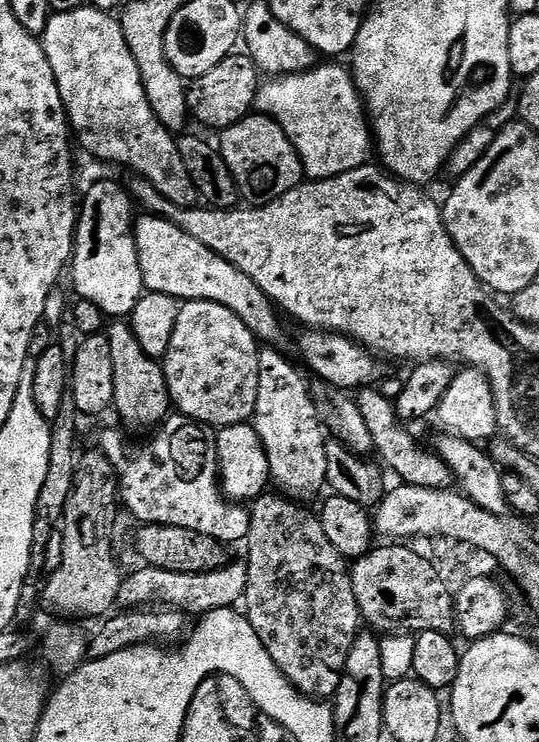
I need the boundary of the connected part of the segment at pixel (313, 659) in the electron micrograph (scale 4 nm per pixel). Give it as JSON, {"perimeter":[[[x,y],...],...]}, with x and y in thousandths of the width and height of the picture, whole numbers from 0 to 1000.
{"perimeter":[[[505,667],[482,668],[464,679],[460,779],[449,819],[527,912],[562,938],[601,946],[622,939],[649,871],[672,846],[649,760],[605,725],[584,689],[570,690],[525,667]]]}

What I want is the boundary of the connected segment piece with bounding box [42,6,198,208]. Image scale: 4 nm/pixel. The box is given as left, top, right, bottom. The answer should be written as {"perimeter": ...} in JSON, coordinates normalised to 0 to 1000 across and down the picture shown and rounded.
{"perimeter":[[[150,8],[128,16],[98,16],[78,50],[82,71],[100,94],[108,121],[115,127],[119,147],[126,150],[132,177],[156,193],[156,199],[186,216],[202,216],[208,221],[232,221],[252,230],[254,239],[276,243],[315,272],[334,280],[353,280],[365,274],[367,260],[338,218],[338,208],[327,195],[328,185],[286,154],[263,116],[263,100],[256,100],[256,84],[234,62],[234,46],[226,46],[221,26],[206,15]]]}

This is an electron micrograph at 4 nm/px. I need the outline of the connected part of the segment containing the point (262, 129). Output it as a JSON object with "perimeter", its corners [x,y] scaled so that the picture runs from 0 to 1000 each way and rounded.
{"perimeter":[[[462,154],[434,170],[406,179],[404,198],[427,235],[440,248],[443,263],[462,276],[499,275],[523,261],[545,256],[566,241],[557,209],[545,202],[538,186],[501,158],[488,154]]]}

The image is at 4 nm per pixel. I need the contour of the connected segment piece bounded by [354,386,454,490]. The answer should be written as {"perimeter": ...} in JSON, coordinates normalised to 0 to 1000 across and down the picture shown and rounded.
{"perimeter":[[[685,520],[670,523],[657,534],[664,553],[672,553],[672,563],[679,574],[686,578],[690,600],[696,613],[705,613],[711,629],[722,637],[737,642],[737,648],[759,652],[761,655],[783,655],[798,660],[837,659],[842,648],[839,635],[827,628],[820,616],[809,613],[807,608],[785,604],[761,584],[755,582],[751,573],[735,558],[733,543],[718,539],[705,530],[703,522]]]}

